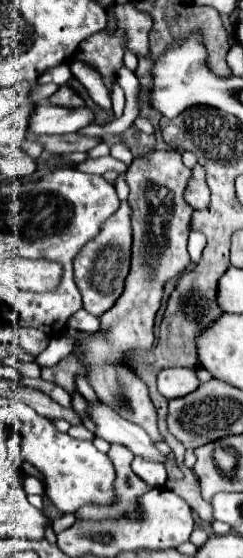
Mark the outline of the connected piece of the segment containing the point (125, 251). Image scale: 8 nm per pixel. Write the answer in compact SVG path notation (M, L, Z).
M128 201L120 203L120 209L102 223L102 231L82 247L82 253L74 257L74 279L84 299L84 309L96 317L104 315L106 309L114 307L118 295L122 295L122 287L126 275L130 271L130 255L132 255L132 227L130 227L130 205Z

